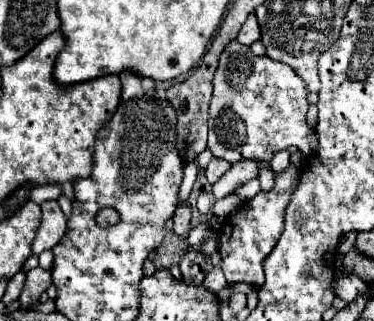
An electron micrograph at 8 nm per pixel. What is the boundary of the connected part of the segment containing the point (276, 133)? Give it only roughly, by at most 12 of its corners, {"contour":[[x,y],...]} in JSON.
{"contour":[[231,41],[213,79],[207,147],[255,159],[261,189],[291,145],[317,151],[305,85]]}

